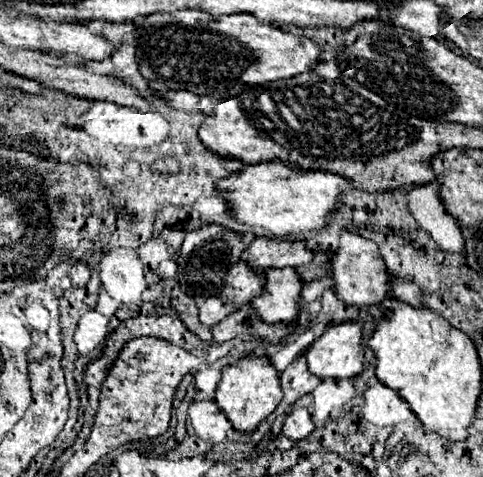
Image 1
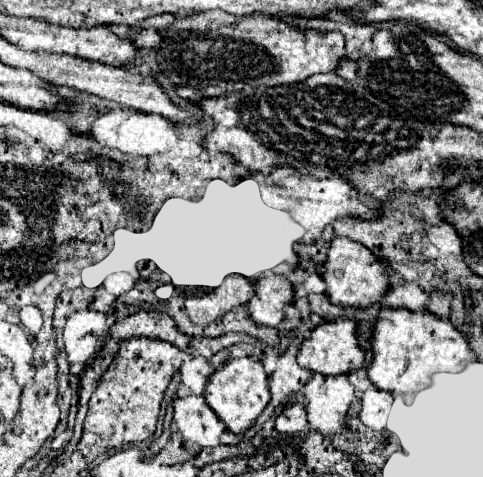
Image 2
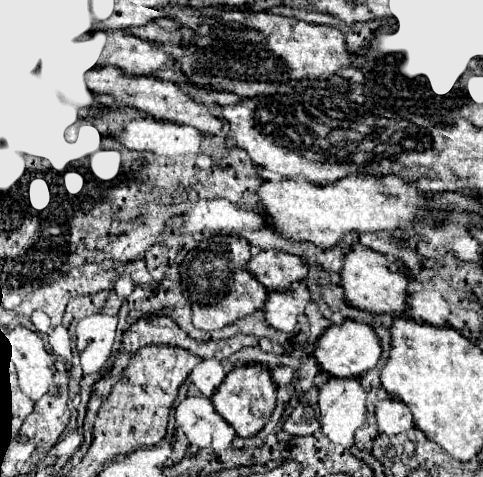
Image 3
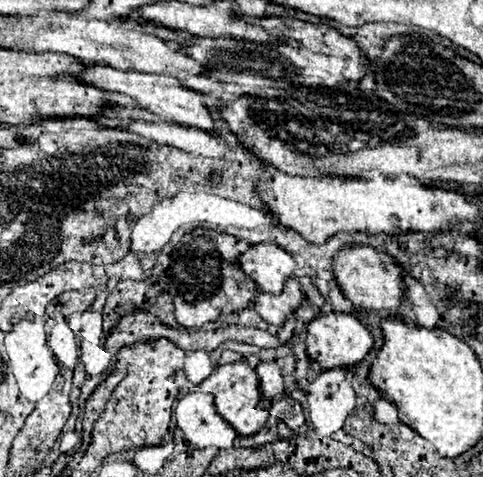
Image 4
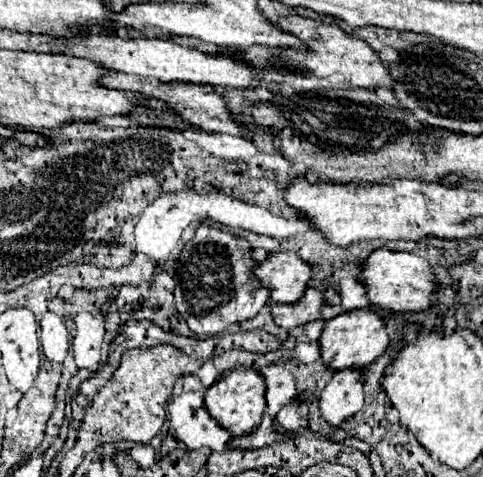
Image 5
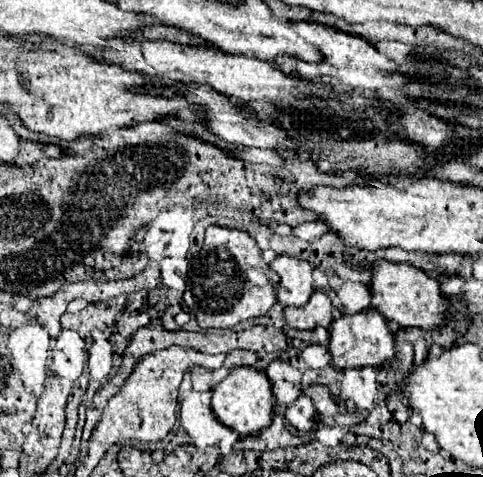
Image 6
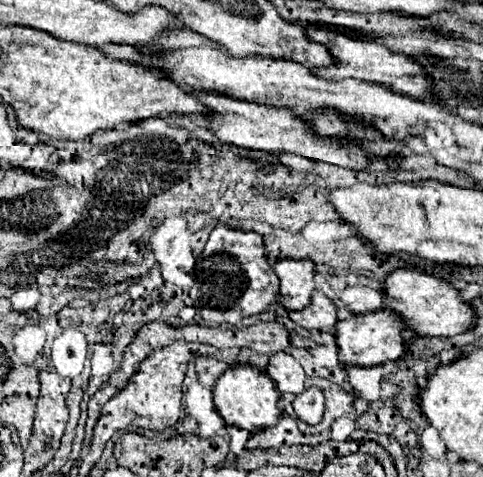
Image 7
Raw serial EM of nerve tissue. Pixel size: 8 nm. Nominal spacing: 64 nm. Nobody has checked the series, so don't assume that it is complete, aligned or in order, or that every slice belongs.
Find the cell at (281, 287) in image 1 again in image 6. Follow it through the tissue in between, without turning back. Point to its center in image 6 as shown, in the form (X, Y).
(317, 313)

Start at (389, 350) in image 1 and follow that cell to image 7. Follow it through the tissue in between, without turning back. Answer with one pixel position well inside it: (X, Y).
(471, 399)

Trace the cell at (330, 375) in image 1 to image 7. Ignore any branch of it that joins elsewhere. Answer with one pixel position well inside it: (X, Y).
(369, 340)

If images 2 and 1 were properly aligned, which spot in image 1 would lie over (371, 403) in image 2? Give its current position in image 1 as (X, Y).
(380, 403)

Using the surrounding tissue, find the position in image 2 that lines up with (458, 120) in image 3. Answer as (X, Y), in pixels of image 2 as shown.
(466, 124)

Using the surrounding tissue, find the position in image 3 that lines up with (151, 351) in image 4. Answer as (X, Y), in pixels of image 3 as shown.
(166, 357)

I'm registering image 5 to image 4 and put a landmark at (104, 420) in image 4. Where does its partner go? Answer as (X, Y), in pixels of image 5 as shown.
(93, 413)

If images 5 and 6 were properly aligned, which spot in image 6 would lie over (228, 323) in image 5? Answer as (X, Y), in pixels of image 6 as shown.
(235, 320)

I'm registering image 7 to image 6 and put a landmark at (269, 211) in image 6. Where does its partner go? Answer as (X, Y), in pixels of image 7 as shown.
(273, 210)

